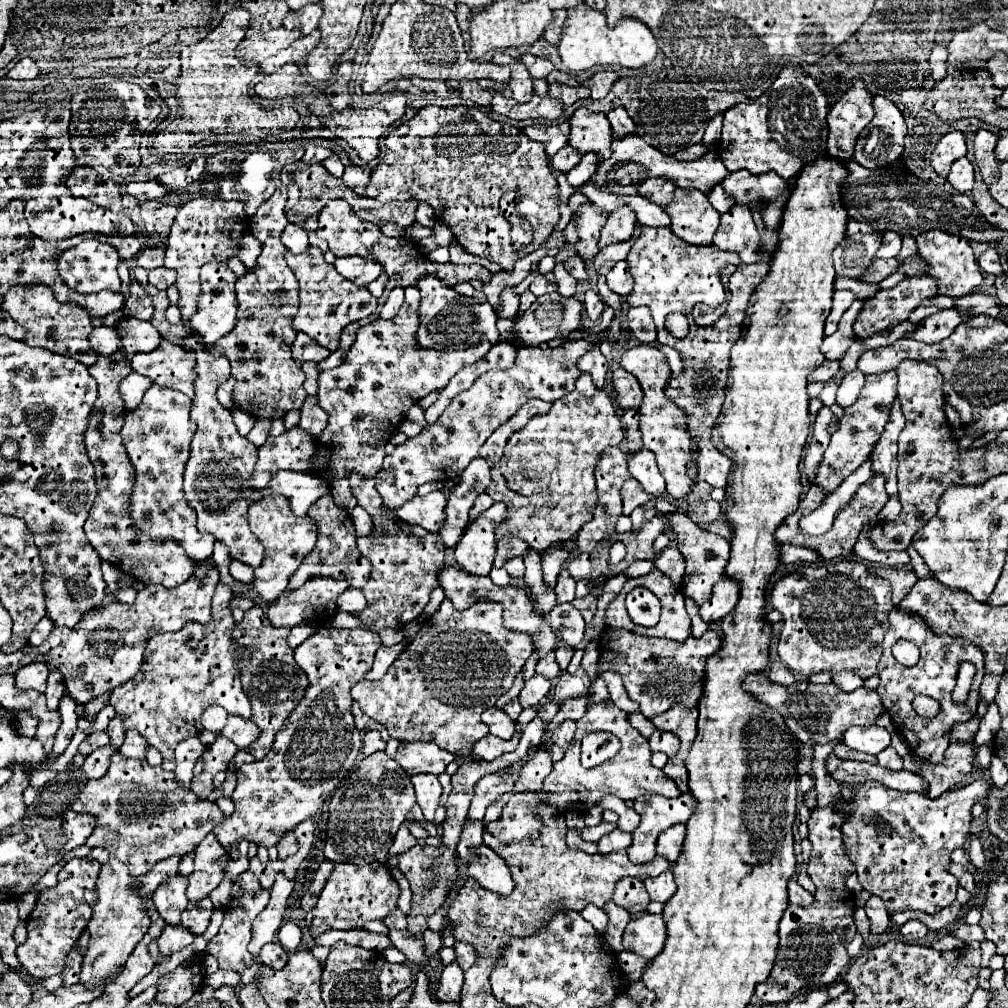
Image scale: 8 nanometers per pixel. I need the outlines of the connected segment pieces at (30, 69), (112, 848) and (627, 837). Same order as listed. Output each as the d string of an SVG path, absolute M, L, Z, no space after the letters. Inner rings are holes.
M22 58L20 62L16 62L16 66L8 72L8 78L16 78L16 80L30 80L36 78L40 74L38 64L32 58Z
M122 754L112 756L110 770L102 778L88 780L72 810L96 818L86 846L104 846L110 852L110 860L102 866L96 882L98 904L86 926L90 942L80 972L82 986L100 986L108 974L126 964L150 926L150 918L142 910L142 898L132 892L132 882L156 862L194 850L224 820L224 812L214 802L176 786L172 772L164 772L160 766L152 768L146 760L124 758Z
M612 830L610 834L602 836L598 842L598 852L600 854L610 854L614 850L626 850L632 844L632 834L618 830Z

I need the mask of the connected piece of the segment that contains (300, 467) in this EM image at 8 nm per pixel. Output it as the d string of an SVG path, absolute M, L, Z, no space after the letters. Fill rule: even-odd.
M298 426L276 438L268 436L266 444L258 448L256 470L250 478L252 488L256 490L266 488L278 470L308 472L310 458L314 456L314 452L316 452L314 438Z

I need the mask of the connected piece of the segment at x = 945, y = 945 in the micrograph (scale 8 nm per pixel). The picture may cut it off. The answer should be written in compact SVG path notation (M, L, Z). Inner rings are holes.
M948 934L948 936L944 936L944 938L940 938L940 940L936 940L934 944L932 944L932 948L934 950L954 950L954 948L962 948L964 946L964 942L960 942L958 938L954 938L952 934Z

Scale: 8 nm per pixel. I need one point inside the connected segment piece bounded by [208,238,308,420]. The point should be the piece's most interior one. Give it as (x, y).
(268, 384)

